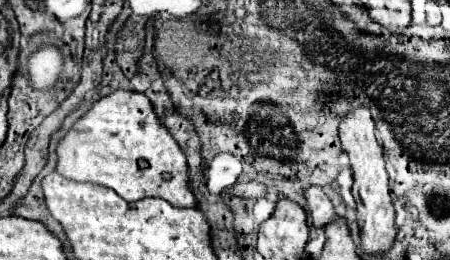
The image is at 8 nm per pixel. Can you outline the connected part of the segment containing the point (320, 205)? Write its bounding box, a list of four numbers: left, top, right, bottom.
[305,186,335,226]

